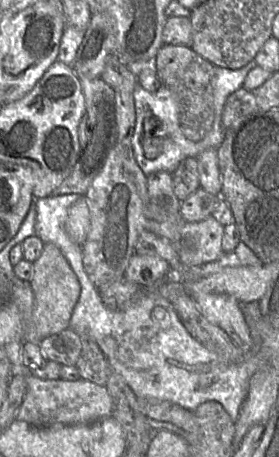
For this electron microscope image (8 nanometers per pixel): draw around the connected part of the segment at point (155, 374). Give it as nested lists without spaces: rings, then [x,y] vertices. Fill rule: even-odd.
[[[64,194],[35,199],[36,223],[35,236],[45,244],[57,246],[75,272],[81,287],[78,302],[73,310],[69,329],[79,336],[93,339],[102,350],[111,370],[120,374],[135,392],[137,397],[151,401],[166,401],[186,410],[194,411],[201,404],[215,401],[222,405],[233,421],[237,421],[242,405],[248,395],[248,383],[253,374],[253,357],[247,355],[243,366],[224,364],[215,354],[207,350],[187,330],[173,305],[161,296],[157,289],[141,289],[131,304],[123,310],[110,310],[103,301],[99,289],[86,274],[82,263],[82,246],[74,243],[64,229],[70,207],[82,195]]]

